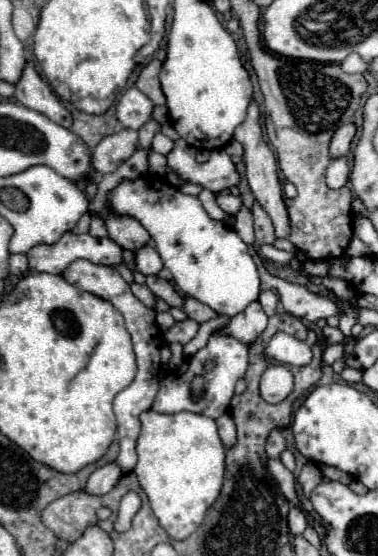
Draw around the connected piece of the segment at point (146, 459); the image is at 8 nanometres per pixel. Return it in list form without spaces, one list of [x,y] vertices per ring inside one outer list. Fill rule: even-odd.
[[[145,410],[139,418],[139,460],[133,472],[137,474],[137,480],[145,490],[161,528],[173,540],[185,540],[199,528],[207,508],[219,496],[225,472],[225,446],[217,434],[215,420],[203,414],[161,414],[155,410]]]

